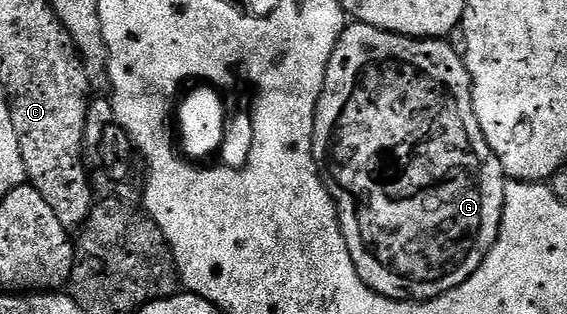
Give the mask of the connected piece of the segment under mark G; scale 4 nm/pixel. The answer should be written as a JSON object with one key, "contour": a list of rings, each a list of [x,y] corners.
{"contour":[[[360,21],[348,22],[331,51],[323,92],[315,110],[315,128],[311,138],[315,164],[323,178],[323,184],[331,192],[335,209],[339,212],[339,228],[345,237],[349,257],[353,257],[353,265],[357,265],[361,281],[365,281],[377,292],[385,293],[390,289],[400,296],[411,297],[414,296],[414,291],[421,290],[426,283],[435,283],[438,279],[453,274],[466,261],[467,254],[474,249],[475,242],[482,237],[483,231],[494,232],[503,215],[503,190],[506,189],[508,180],[501,161],[497,161],[481,133],[481,125],[477,125],[471,100],[471,78],[463,56],[456,48],[454,51],[449,44],[443,42],[447,41],[439,37],[403,35]]]}

